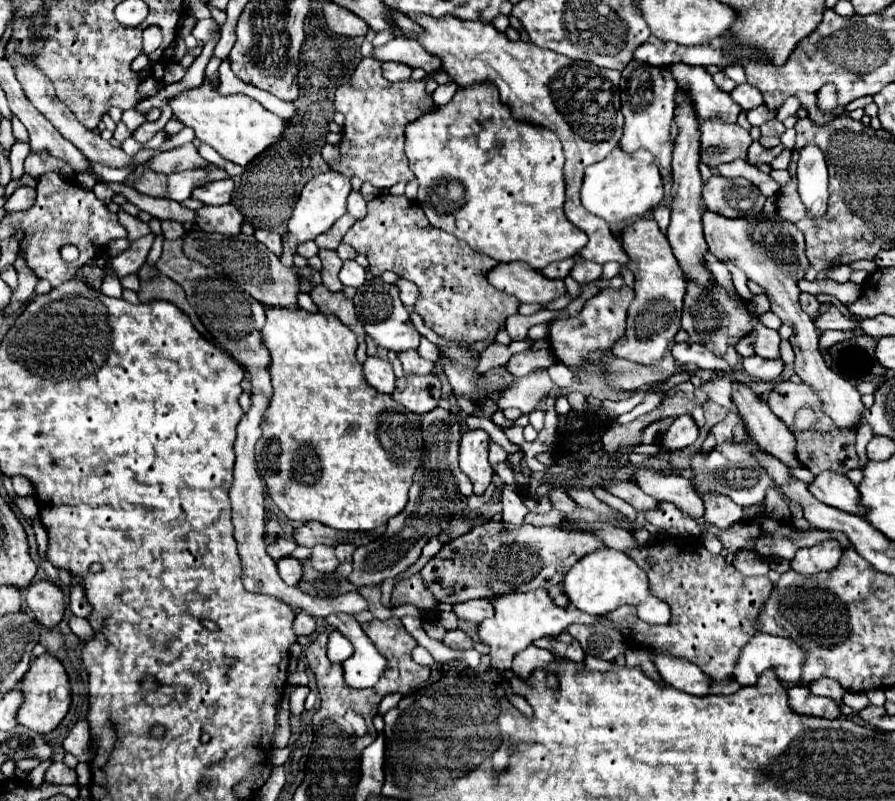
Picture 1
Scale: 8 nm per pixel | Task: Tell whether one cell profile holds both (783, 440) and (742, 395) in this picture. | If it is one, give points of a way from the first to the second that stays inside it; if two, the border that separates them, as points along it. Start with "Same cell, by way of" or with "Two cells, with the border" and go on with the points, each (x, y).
Same cell, by way of (765, 418)

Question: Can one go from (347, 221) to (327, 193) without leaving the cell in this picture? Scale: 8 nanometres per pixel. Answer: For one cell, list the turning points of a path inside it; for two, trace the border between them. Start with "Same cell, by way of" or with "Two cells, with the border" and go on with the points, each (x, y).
Two cells, with the border (314, 240), (319, 234), (327, 232), (341, 216), (347, 213)

